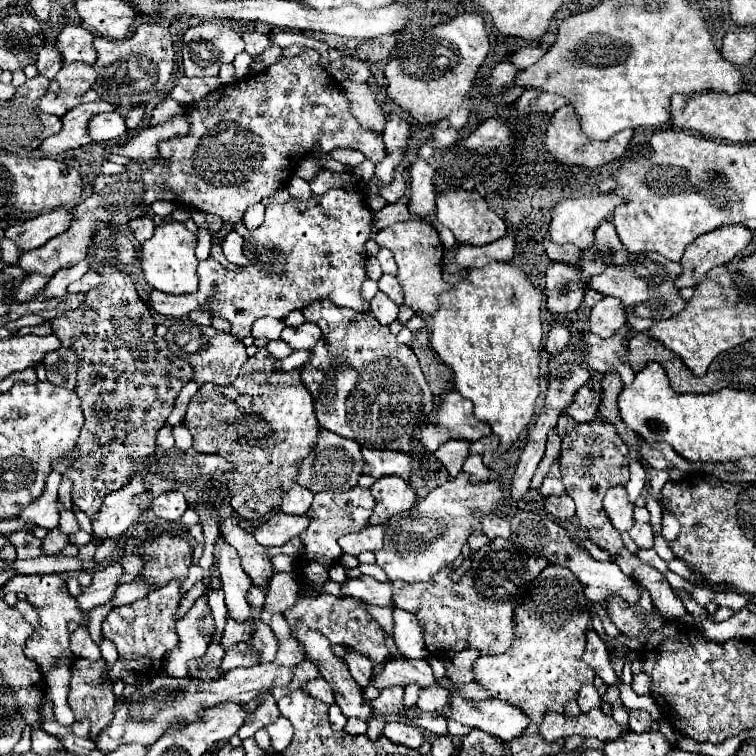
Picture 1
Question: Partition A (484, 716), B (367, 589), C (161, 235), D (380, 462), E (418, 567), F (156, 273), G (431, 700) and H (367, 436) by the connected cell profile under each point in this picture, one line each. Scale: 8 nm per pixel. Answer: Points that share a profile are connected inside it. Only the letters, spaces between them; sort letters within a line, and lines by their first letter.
A
B
C F
D
E
G
H

